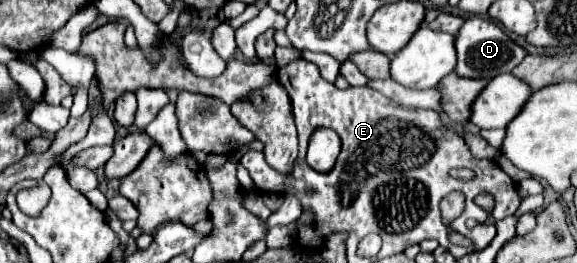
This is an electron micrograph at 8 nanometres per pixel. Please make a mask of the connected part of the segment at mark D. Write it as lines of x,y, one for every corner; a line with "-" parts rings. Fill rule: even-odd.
468,17
456,37
456,55
458,63
454,73
468,79
494,79
496,75
510,73
524,57
526,51
516,45
494,21
484,17

